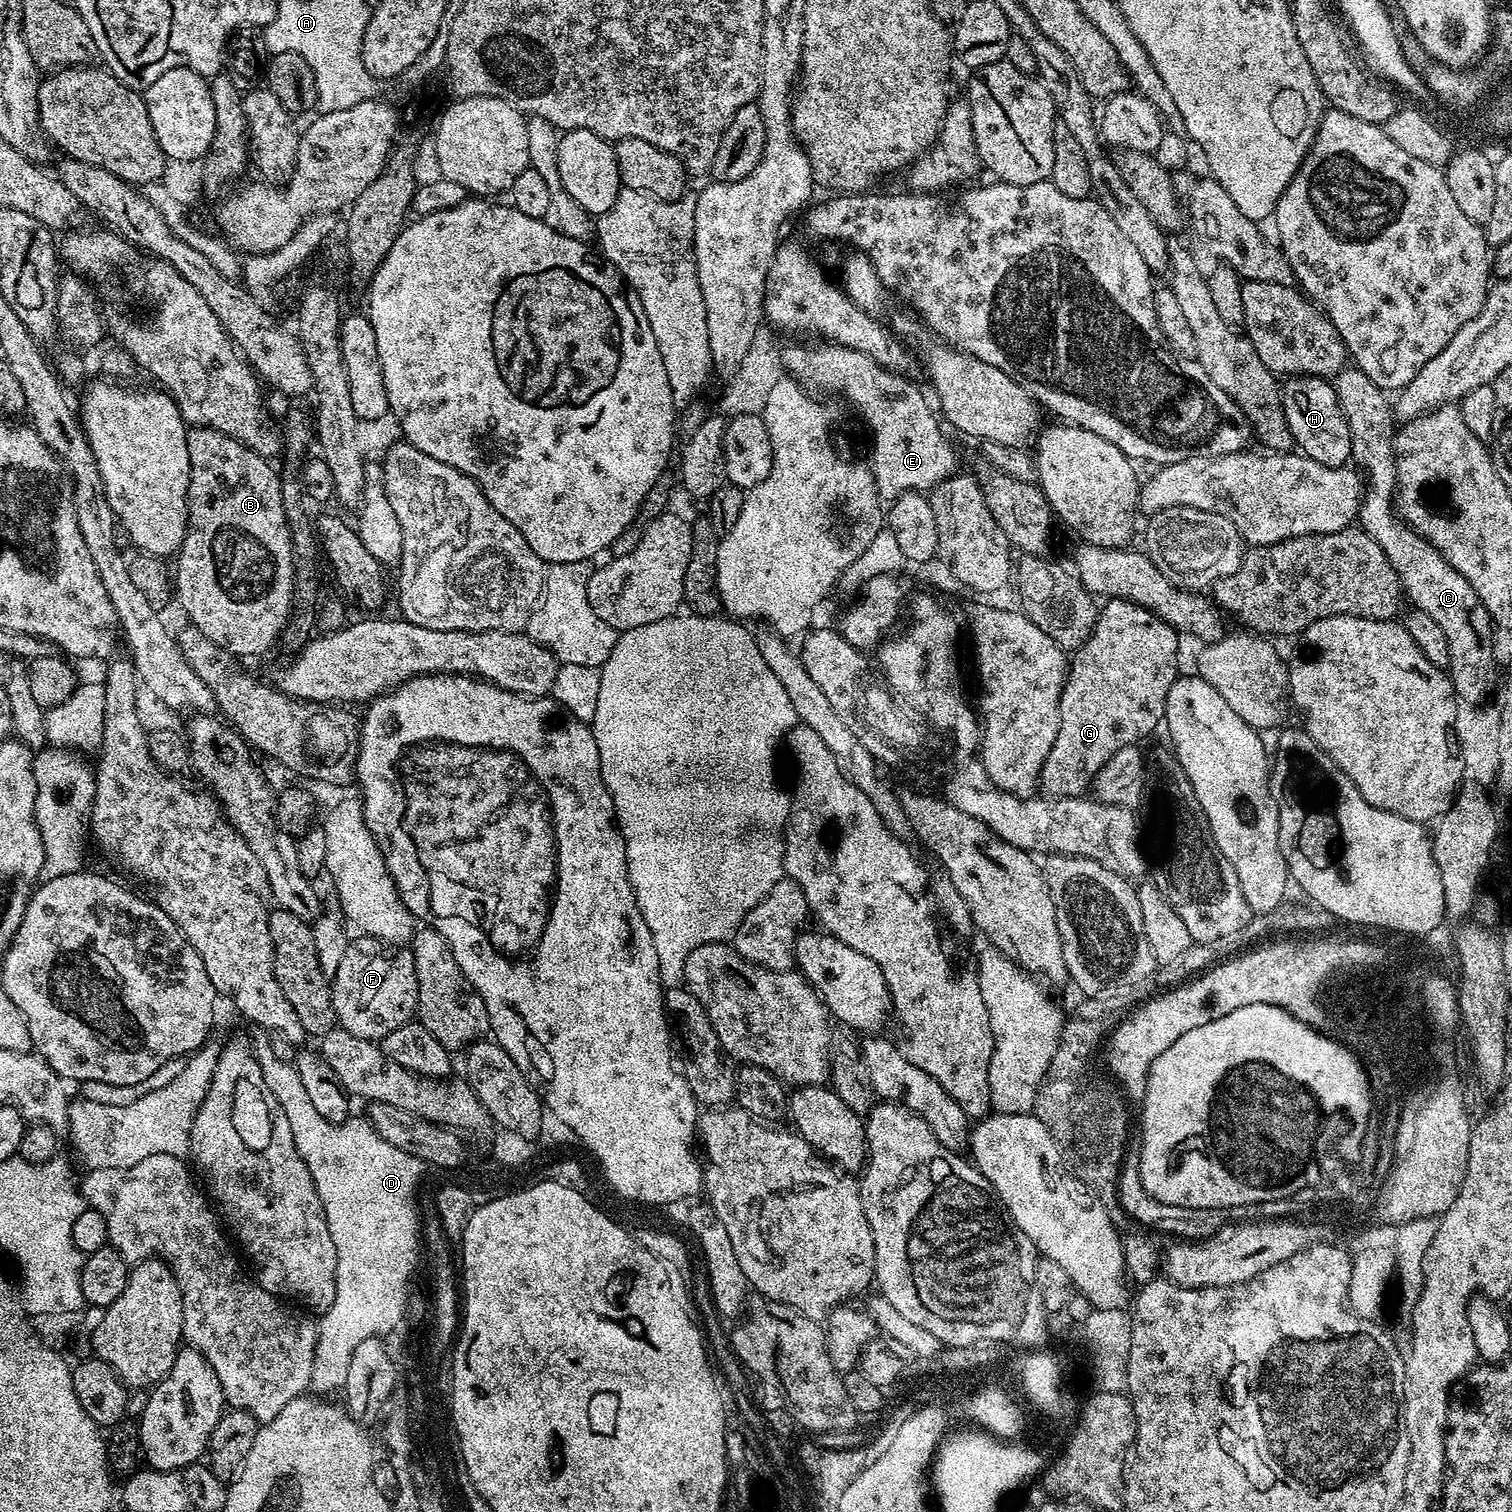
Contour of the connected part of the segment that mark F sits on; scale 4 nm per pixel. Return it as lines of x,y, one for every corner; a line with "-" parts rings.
359,935
349,941
330,983
337,1025
356,1038
379,1042
415,1017
418,980
412,951
407,947
386,945
372,936

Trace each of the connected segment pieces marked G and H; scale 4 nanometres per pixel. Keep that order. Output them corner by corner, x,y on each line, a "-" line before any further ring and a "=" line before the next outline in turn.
1109,599
1105,604
1108,605
1099,609
1090,638
1071,657
1068,681
1060,699
1058,738
1054,738
1054,746
1050,746
1046,762
1042,762
1040,788
1052,798
1084,796
1095,782
1098,770
1112,756
1135,745
1135,740
1150,735
1156,727
1159,729
1166,710
1166,694
1170,694
1170,686
1174,686
1178,675
1176,655
1180,652
1181,637
1175,628
1129,600
=
1294,376
1283,385
1282,395
1293,445
1322,466
1345,467
1353,459
1350,426
1346,426
1335,387
1323,376

